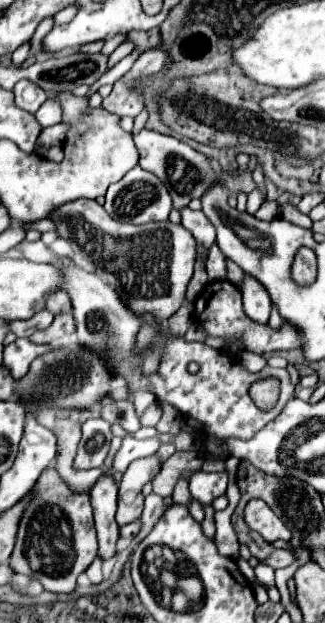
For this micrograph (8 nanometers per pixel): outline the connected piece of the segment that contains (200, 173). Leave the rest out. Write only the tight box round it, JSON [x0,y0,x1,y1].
[134,129,218,209]

